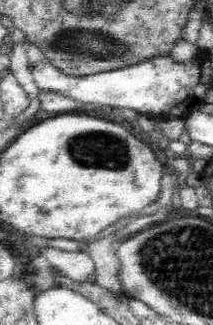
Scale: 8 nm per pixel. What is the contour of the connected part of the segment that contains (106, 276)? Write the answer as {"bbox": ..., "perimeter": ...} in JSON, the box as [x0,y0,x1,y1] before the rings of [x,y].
{"bbox":[87,235,125,296],"perimeter":[[[112,235],[97,241],[92,240],[88,245],[87,252],[94,260],[94,283],[121,296],[125,294],[125,290],[120,279],[121,261],[116,253],[118,243],[120,243],[120,238]]]}

